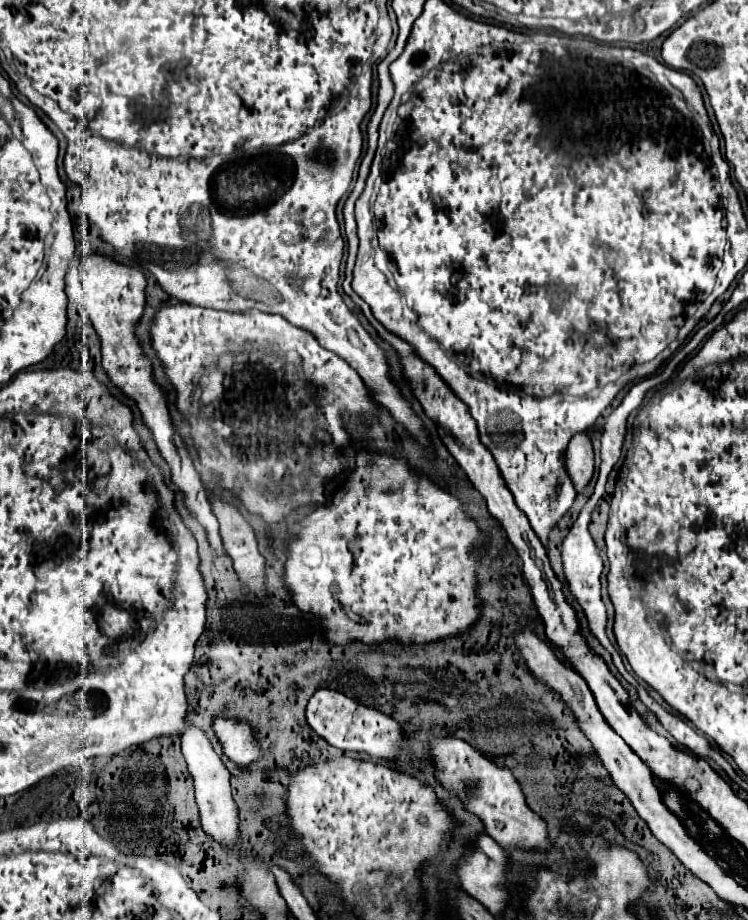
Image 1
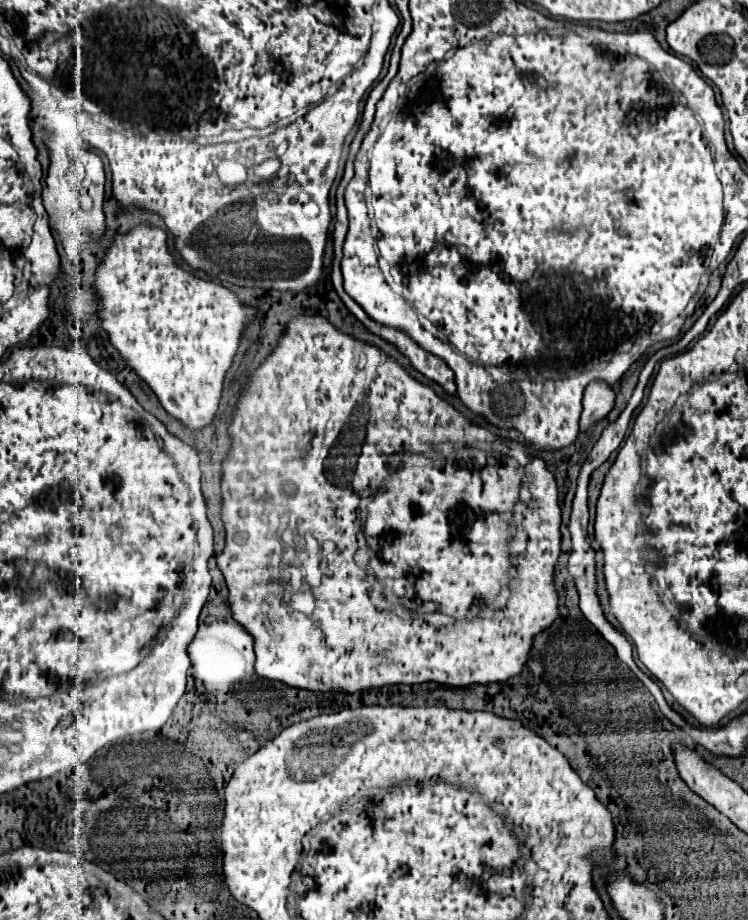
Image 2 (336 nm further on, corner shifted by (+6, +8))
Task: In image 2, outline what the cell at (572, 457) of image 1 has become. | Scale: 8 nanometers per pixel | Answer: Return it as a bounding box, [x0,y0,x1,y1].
[580,382,614,432]

